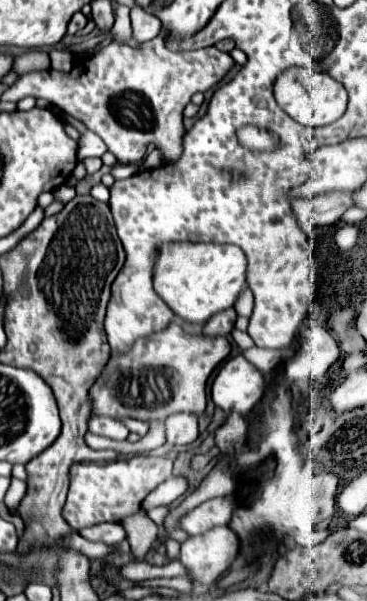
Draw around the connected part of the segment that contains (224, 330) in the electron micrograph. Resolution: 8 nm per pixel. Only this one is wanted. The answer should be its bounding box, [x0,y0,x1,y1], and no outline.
[203,310,235,336]

